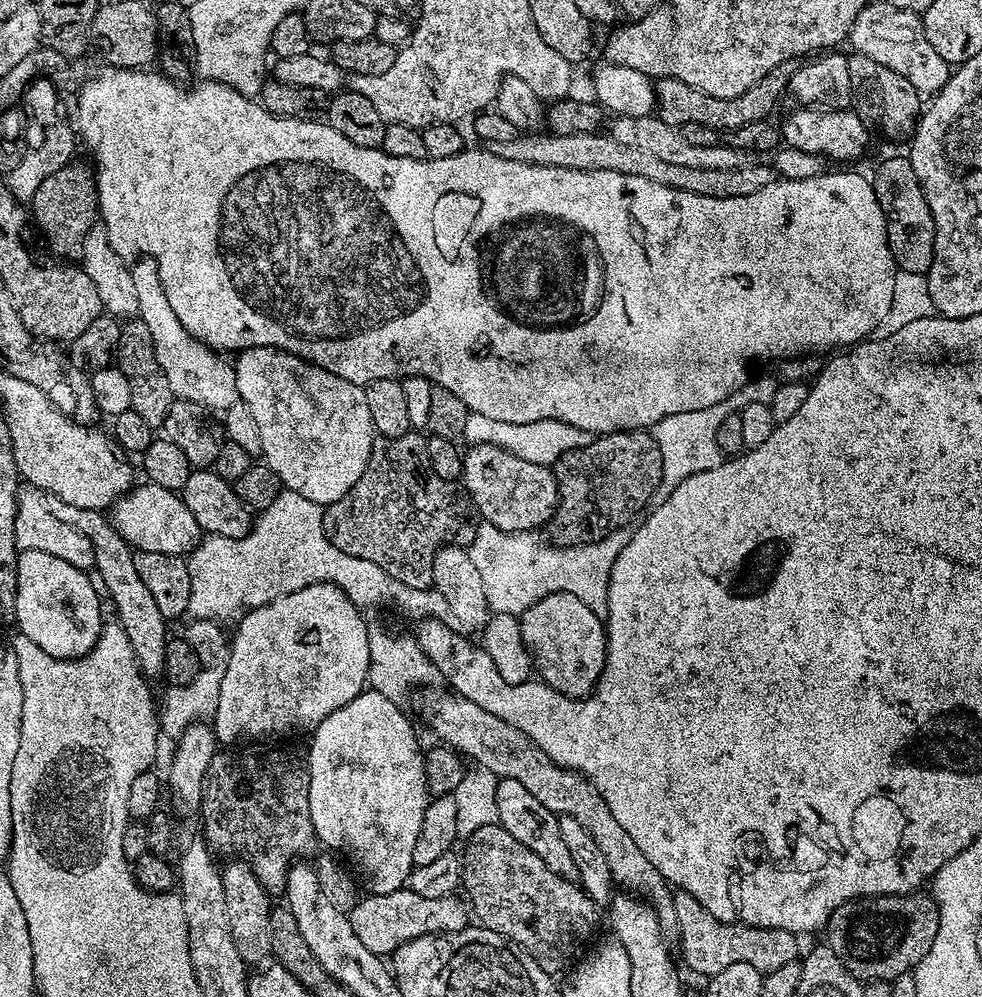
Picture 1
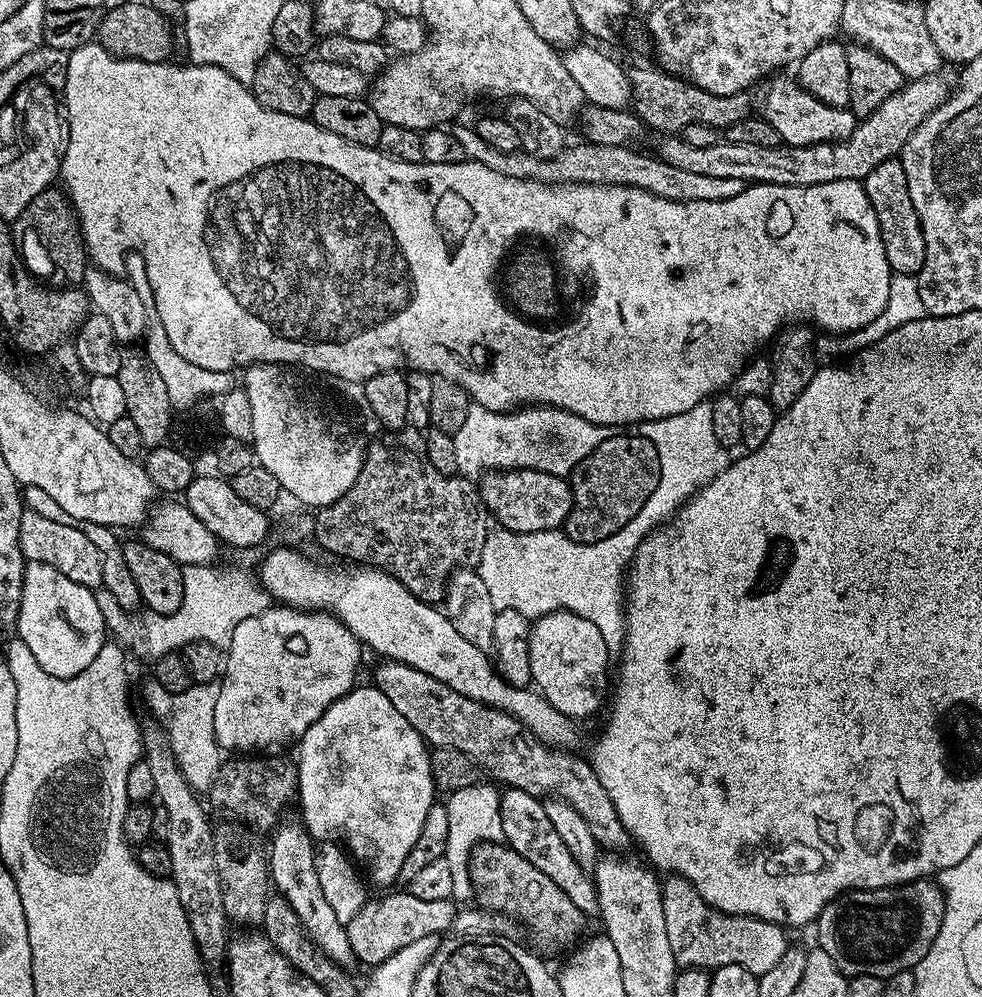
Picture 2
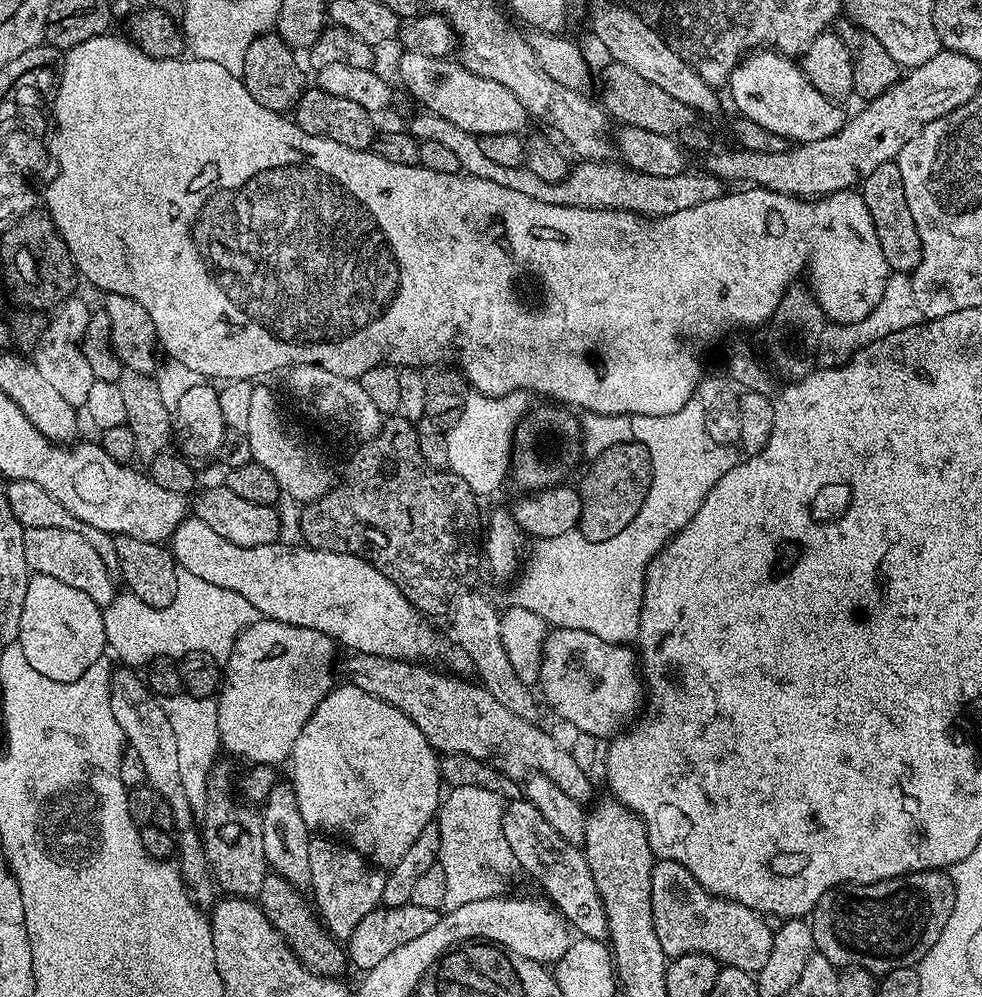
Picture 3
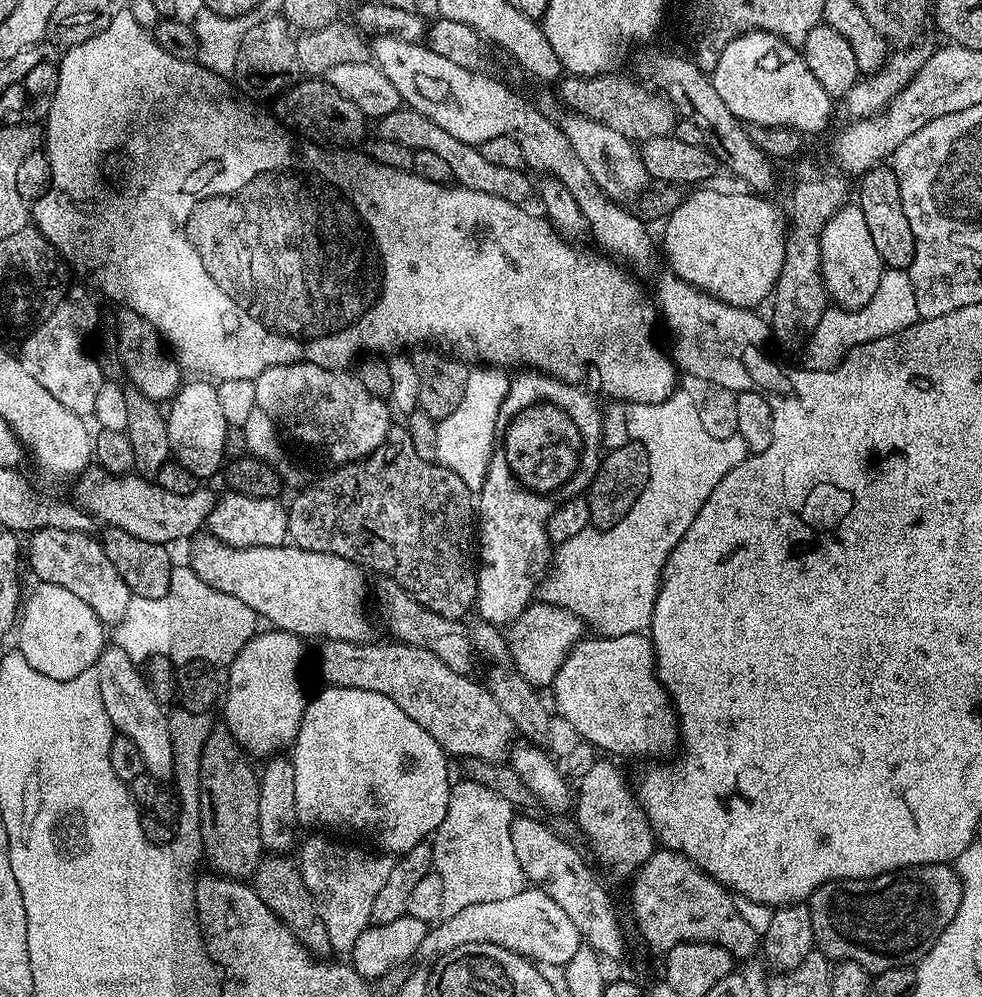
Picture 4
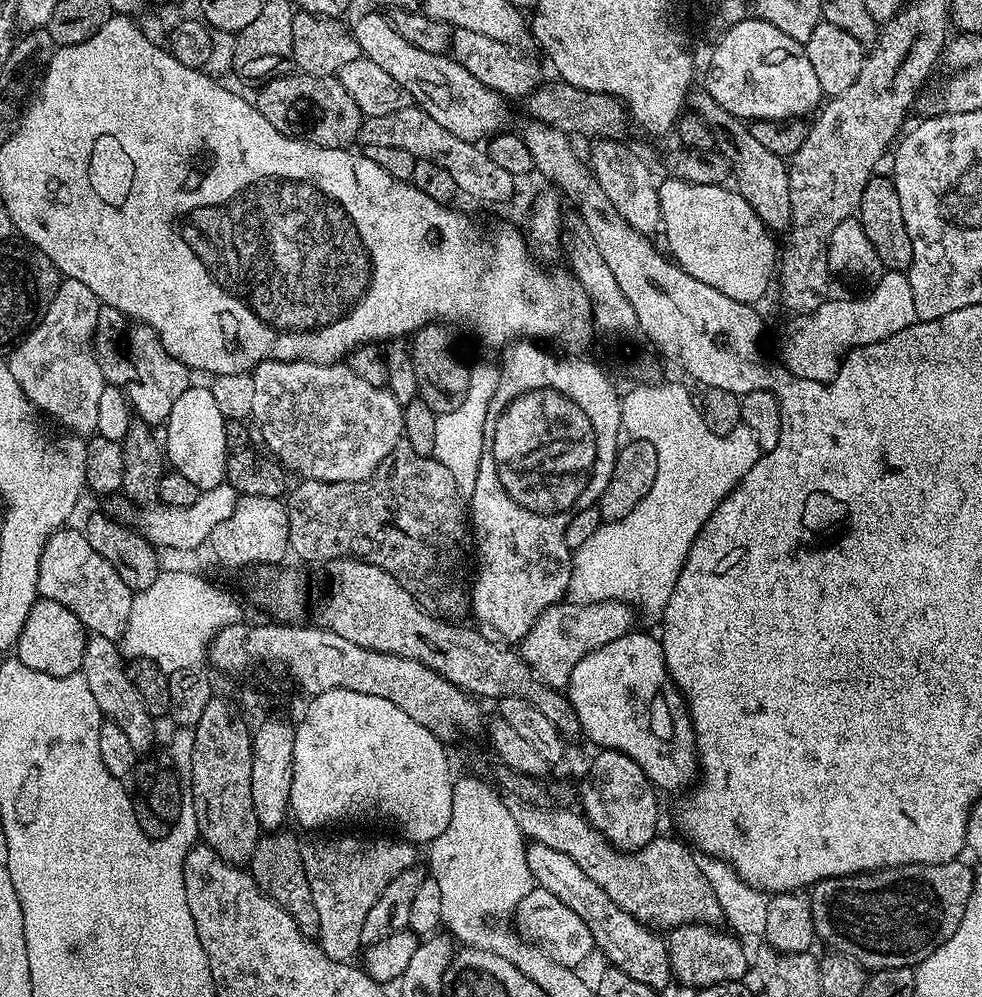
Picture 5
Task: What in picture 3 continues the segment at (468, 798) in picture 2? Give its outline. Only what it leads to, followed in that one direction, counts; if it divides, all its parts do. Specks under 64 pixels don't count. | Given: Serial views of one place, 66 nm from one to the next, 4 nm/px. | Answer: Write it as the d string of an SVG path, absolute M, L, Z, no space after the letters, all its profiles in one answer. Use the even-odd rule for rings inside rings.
M471 789L472 804L441 803L438 813L440 826L440 858L438 863L446 874L445 909L457 908L465 902L482 902L482 898L494 898L505 895L509 891L508 875L517 871L518 865L510 845L506 842L506 834L502 834L502 818L505 801L500 799L494 790Z

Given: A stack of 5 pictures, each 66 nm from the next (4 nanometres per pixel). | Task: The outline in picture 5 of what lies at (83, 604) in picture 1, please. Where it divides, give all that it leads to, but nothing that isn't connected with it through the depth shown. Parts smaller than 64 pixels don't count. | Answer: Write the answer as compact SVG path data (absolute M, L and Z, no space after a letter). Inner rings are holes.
M40 598L30 610L26 626L22 626L14 652L22 663L35 672L51 676L75 676L84 667L87 641L86 629L79 616L66 610L62 602Z

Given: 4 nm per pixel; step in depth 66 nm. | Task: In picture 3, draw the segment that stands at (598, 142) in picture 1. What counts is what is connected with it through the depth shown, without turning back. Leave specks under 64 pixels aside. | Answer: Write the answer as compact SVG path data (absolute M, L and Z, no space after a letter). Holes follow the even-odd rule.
M424 110L421 116L413 118L406 124L407 131L417 140L429 140L445 144L458 157L461 169L469 176L486 178L490 182L498 182L498 186L506 186L508 190L518 190L518 194L526 194L535 200L551 204L570 204L575 208L623 208L625 212L635 212L641 216L669 216L678 214L678 210L690 210L690 206L702 206L702 202L714 202L714 198L725 195L726 184L720 177L707 171L689 170L682 174L670 174L669 177L658 177L654 174L636 172L627 166L621 166L612 160L580 160L569 171L563 180L550 182L538 178L526 166L498 166L482 150L479 139L466 130L454 126L454 122L446 122L446 118L435 116L433 112Z

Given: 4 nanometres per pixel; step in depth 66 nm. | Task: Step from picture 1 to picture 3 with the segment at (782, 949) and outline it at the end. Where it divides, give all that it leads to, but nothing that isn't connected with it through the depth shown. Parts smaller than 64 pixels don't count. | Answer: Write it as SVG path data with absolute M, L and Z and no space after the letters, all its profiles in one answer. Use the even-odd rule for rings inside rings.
M656 860L652 866L652 913L654 914L654 930L658 933L658 942L662 942L664 955L675 958L682 954L706 954L714 958L722 966L746 970L753 974L762 970L766 962L770 959L770 948L774 946L772 937L774 928L761 913L753 908L742 906L738 902L726 899L725 896L715 896L712 892L707 892L678 862L669 860Z

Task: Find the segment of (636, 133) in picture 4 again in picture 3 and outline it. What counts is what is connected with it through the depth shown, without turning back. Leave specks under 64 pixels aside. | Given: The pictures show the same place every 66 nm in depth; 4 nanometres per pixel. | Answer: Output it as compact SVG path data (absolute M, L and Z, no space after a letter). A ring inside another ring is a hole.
M615 62L609 63L604 72L604 100L602 107L613 121L620 124L642 126L642 130L654 130L654 134L666 134L673 138L679 137L680 131L694 122L694 111L686 102L680 102L666 90L656 86L654 82L646 82L639 74L634 74L630 66L622 66Z

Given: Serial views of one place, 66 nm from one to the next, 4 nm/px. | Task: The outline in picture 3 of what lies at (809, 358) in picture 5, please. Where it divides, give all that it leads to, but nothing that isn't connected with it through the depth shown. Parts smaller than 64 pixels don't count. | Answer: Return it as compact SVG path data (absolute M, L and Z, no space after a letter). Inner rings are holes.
M892 272L886 282L886 290L882 294L882 302L874 306L866 318L849 324L829 323L822 334L820 354L818 357L819 367L837 368L842 366L858 350L870 346L870 342L878 342L878 338L886 338L886 334L894 334L898 330L906 330L906 326L914 326L921 323L922 317L918 310L918 301L914 299L914 286L912 277L907 272Z

